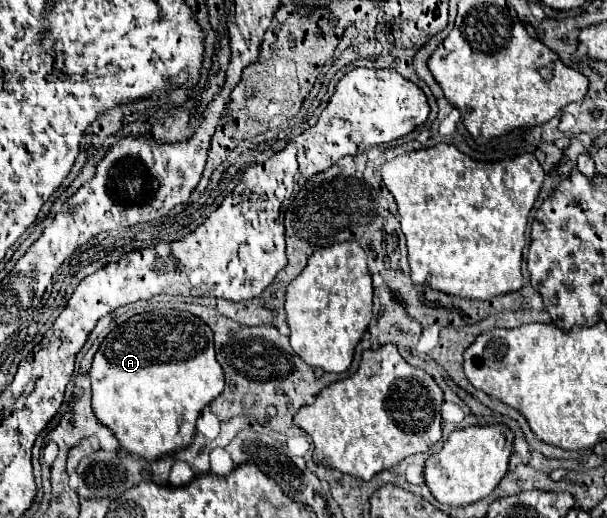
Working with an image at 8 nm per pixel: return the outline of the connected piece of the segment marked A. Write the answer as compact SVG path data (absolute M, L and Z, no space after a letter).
M154 310L154 312L146 312L146 314L136 314L136 316L128 318L126 322L118 324L112 332L108 332L106 340L102 342L100 350L96 352L92 368L90 368L90 380L92 380L92 410L94 410L96 418L112 430L112 434L120 442L120 448L124 448L128 454L140 456L144 460L158 460L164 454L186 448L192 442L194 434L196 434L196 420L198 420L202 408L208 406L224 388L224 372L222 372L222 366L216 362L216 356L214 356L212 330L198 316L194 316L190 312L182 312L182 310Z

